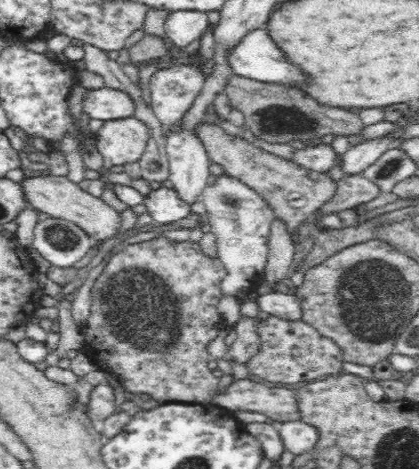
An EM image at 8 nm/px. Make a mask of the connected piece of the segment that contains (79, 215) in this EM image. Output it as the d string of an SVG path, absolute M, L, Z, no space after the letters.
M50 174L46 177L27 178L20 184L30 207L38 210L43 216L51 216L77 224L90 235L93 241L104 242L107 239L119 237L123 233L120 213L100 197L83 191L67 177L54 177Z

